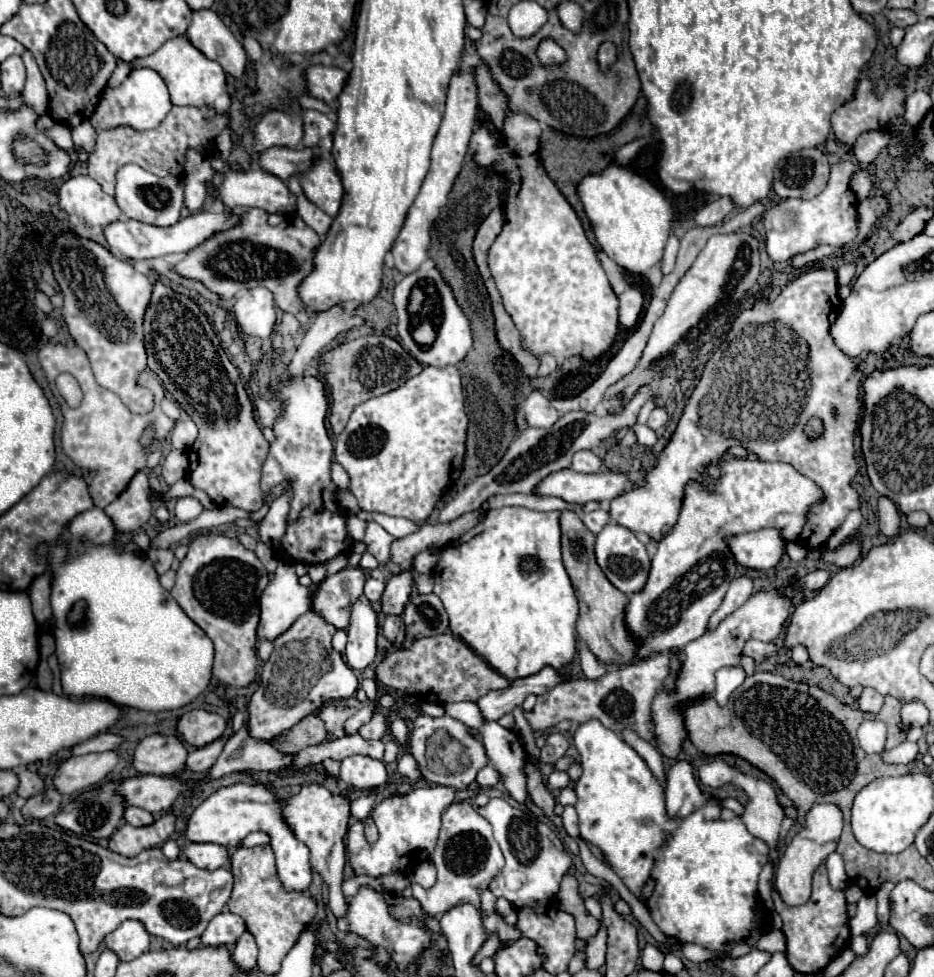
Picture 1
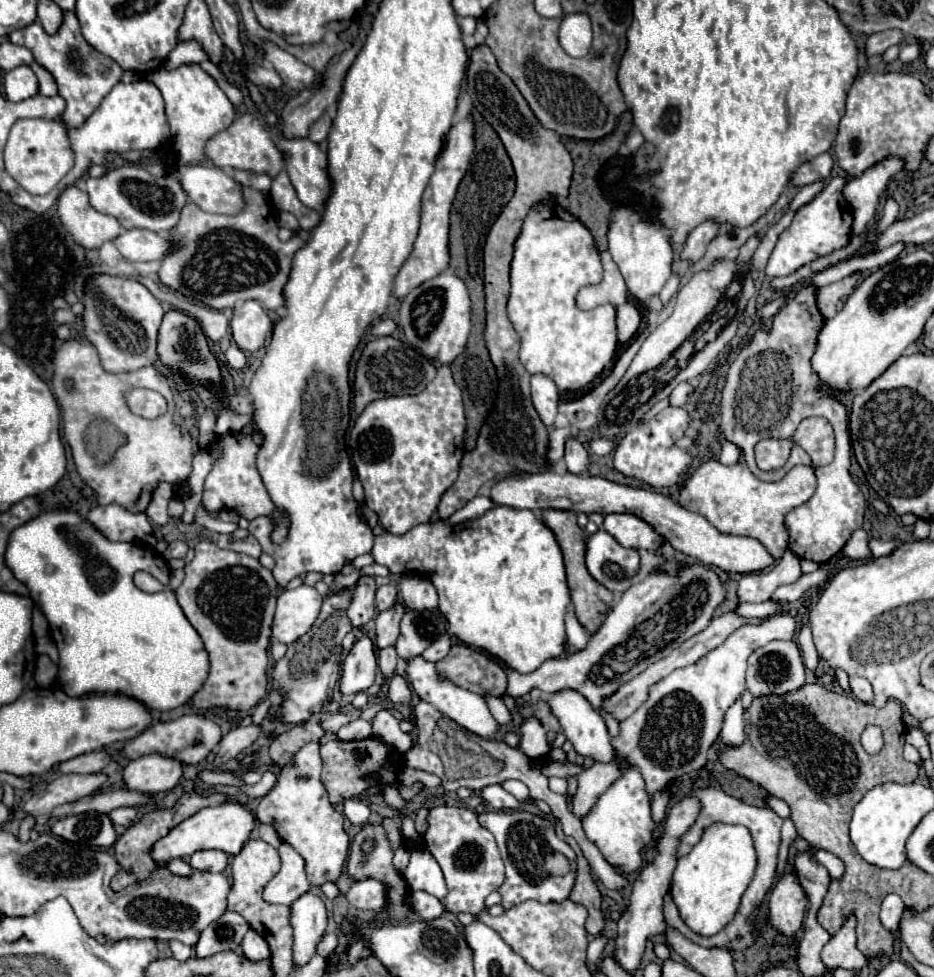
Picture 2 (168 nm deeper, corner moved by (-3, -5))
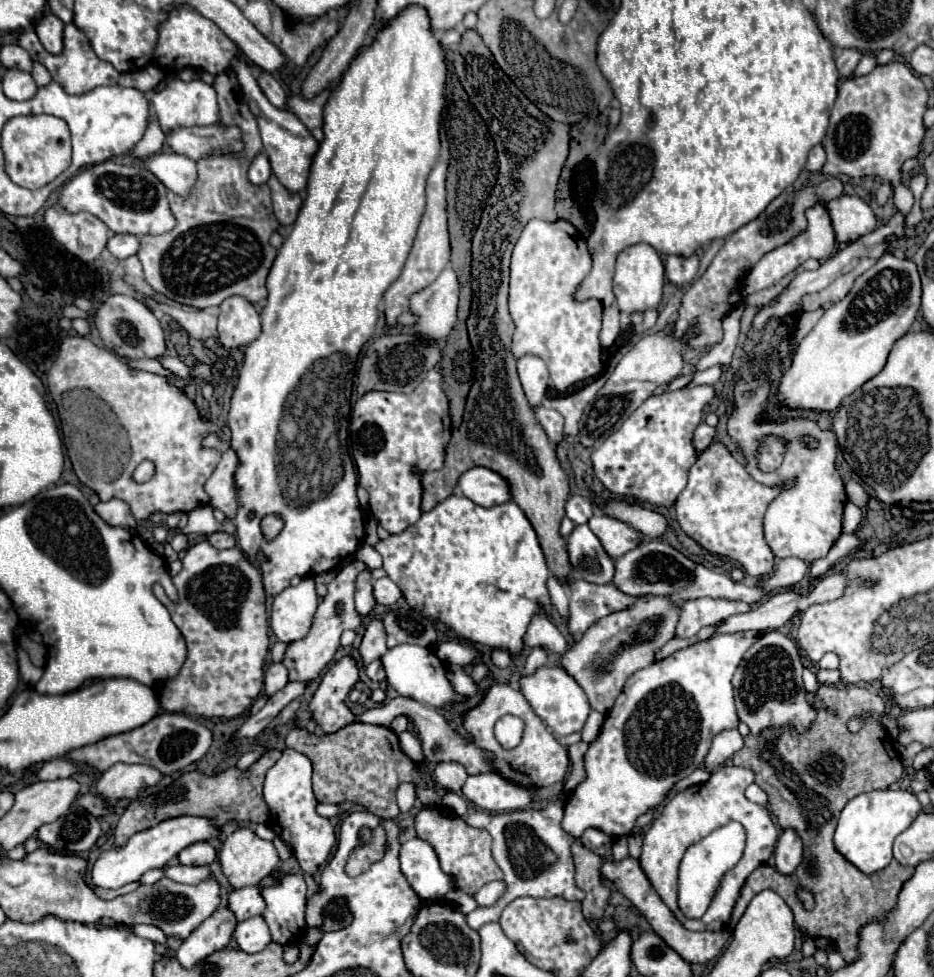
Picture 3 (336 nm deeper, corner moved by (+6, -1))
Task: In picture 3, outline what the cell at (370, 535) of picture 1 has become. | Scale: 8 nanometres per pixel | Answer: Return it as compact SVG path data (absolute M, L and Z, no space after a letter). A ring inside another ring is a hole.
M453 494L435 506L435 510L423 512L405 532L379 540L375 550L383 556L387 576L401 588L411 608L441 620L453 632L471 642L507 650L511 656L523 654L523 638L533 616L539 612L549 616L553 610L547 590L549 568L543 550L531 522L513 500L501 506L483 508L465 496Z

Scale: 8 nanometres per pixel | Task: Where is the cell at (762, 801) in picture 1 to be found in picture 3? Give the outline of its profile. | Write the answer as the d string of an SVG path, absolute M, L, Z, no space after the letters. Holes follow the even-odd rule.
M737 728L719 732L713 738L711 748L709 748L705 762L703 762L705 770L711 774L711 778L705 784L691 786L691 788L671 796L665 802L663 810L657 814L657 818L651 822L649 830L643 834L643 850L641 850L641 858L639 858L643 872L647 874L653 888L657 890L661 900L667 904L667 908L675 914L675 918L687 930L693 930L693 932L703 932L703 930L719 932L719 930L723 930L725 924L729 922L731 910L735 906L735 900L739 898L743 884L747 882L747 878L751 876L751 872L755 868L763 866L773 856L773 850L775 850L777 828L773 824L771 814L767 812L765 806L749 802L743 794L745 788L753 782L753 772L747 768L727 768L725 766L725 762L733 756L733 752L737 752L741 748L743 748L743 738L741 738ZM731 820L743 824L743 828L747 830L747 846L743 852L743 860L739 860L735 870L731 870L723 876L723 882L721 882L707 914L699 920L689 920L681 914L681 910L677 906L677 868L679 868L679 862L683 858L683 852L687 846L699 842L699 838L707 836L711 830L715 830Z

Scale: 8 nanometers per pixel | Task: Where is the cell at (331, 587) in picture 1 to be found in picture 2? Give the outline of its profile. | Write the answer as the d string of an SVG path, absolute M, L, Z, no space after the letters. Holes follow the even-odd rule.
M362 576L356 590L354 590L352 604L348 608L348 618L352 620L352 626L360 628L374 618L374 612L376 612L374 594L376 594L374 578L372 576Z

